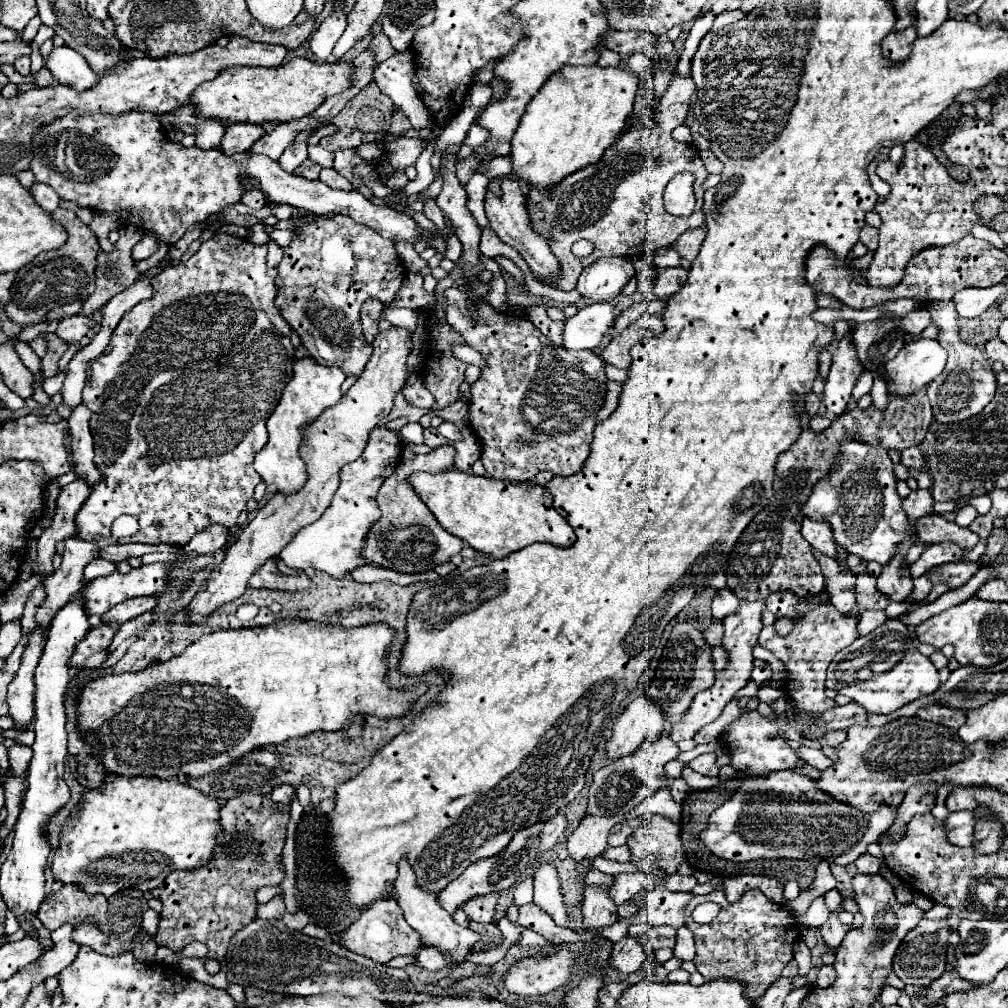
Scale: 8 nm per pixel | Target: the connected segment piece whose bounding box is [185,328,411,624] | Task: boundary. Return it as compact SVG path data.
M391 328L375 336L373 354L363 374L335 406L321 412L317 420L311 422L303 432L299 454L307 466L307 482L295 494L277 492L263 508L259 508L257 516L241 528L237 540L225 550L225 560L213 568L207 582L187 606L187 624L205 624L221 604L243 596L247 582L257 572L257 568L261 568L269 558L277 556L301 528L313 524L329 508L333 494L339 488L341 468L361 456L369 440L369 430L391 412L393 398L401 392L409 378L409 338L411 332L403 328Z

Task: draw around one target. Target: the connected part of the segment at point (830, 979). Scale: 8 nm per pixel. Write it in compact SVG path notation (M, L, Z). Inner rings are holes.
M821 966L819 974L817 974L817 986L827 988L827 986L831 986L835 982L835 978L837 978L837 972L835 972L833 966Z

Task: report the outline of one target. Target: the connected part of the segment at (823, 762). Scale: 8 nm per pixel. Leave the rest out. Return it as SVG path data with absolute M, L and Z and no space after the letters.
M801 746L801 748L797 748L795 750L797 752L797 756L799 758L803 758L805 762L809 762L811 766L815 766L817 770L819 768L825 768L825 766L829 766L829 758L819 750L819 748L809 748L809 746Z

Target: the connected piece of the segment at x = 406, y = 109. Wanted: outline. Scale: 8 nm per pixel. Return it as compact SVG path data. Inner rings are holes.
M397 52L383 64L375 68L377 86L395 102L397 108L409 118L413 130L425 130L431 122L431 112L423 100L419 100L415 88L411 86L411 78L415 74L415 64L411 62L409 52Z

